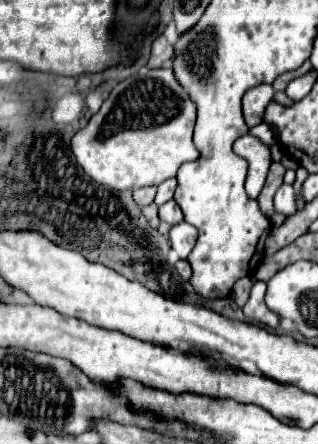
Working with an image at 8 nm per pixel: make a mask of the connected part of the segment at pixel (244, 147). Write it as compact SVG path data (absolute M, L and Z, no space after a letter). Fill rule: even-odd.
M244 134L234 142L234 152L248 162L248 178L246 178L246 194L250 198L258 198L268 168L270 168L270 150L266 144L262 144L258 138Z

